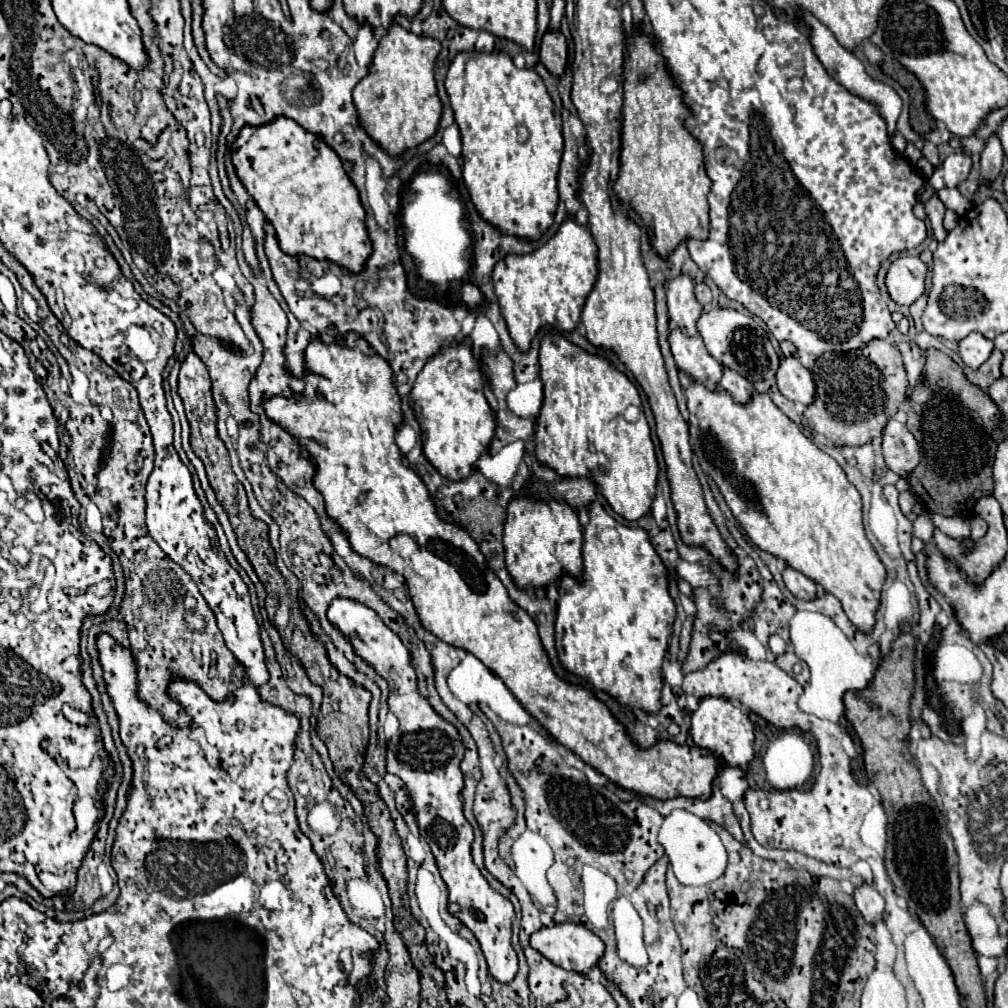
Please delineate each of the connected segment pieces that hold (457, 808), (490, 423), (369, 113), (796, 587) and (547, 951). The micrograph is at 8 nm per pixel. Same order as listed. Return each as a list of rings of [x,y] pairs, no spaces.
[[[336,598],[328,606],[326,616],[330,624],[336,626],[342,636],[352,644],[356,654],[388,682],[388,710],[398,718],[400,730],[394,736],[394,746],[388,742],[386,770],[402,778],[402,782],[406,784],[406,792],[412,802],[410,810],[416,816],[420,834],[430,844],[440,876],[448,886],[448,912],[456,916],[476,936],[488,962],[490,974],[498,982],[510,982],[518,972],[518,958],[510,944],[514,908],[508,898],[500,896],[496,890],[490,888],[470,854],[474,834],[472,826],[462,814],[460,790],[464,786],[464,780],[460,772],[460,756],[464,756],[464,748],[458,730],[446,720],[442,720],[432,710],[428,700],[416,692],[416,674],[410,664],[410,654],[406,646],[378,618],[374,610],[356,600]]]
[[[456,344],[432,356],[418,374],[408,398],[422,430],[426,460],[448,480],[464,480],[494,438],[494,416],[484,396],[484,376],[468,346]]]
[[[392,24],[378,42],[366,78],[362,78],[354,88],[354,106],[358,110],[360,128],[394,158],[420,146],[438,130],[442,114],[434,82],[434,62],[438,52],[438,40],[414,36],[400,24]]]
[[[786,566],[784,572],[782,572],[782,578],[784,578],[786,588],[788,588],[796,598],[808,600],[808,598],[814,598],[814,596],[816,596],[816,584],[814,584],[808,576],[804,576],[802,572],[796,572],[794,568]]]
[[[572,922],[536,930],[530,936],[530,946],[552,964],[574,972],[588,972],[604,954],[602,940],[586,926]]]

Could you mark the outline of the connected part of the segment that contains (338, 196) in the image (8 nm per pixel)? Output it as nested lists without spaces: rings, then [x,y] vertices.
[[[276,116],[274,120],[262,126],[246,124],[238,132],[238,138],[230,148],[230,158],[240,182],[254,198],[258,208],[264,212],[264,216],[270,220],[270,224],[274,226],[276,240],[284,252],[296,256],[306,254],[312,258],[338,262],[340,266],[346,266],[352,272],[360,272],[364,260],[372,252],[372,244],[368,240],[368,232],[364,224],[366,212],[360,204],[356,186],[352,184],[346,170],[342,168],[340,158],[326,144],[322,136],[304,130],[300,124],[296,124],[286,116]]]

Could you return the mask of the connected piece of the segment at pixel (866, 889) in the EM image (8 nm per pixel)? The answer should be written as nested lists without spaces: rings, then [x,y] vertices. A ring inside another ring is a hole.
[[[872,884],[858,886],[854,890],[854,900],[856,900],[856,906],[858,906],[860,914],[870,924],[882,918],[882,914],[884,914],[884,898],[878,894],[878,890]]]

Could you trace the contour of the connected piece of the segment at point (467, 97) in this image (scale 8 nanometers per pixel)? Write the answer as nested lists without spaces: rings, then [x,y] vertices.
[[[472,50],[462,52],[456,56],[456,60],[452,60],[446,74],[446,92],[462,136],[464,184],[478,214],[482,220],[506,236],[516,236],[520,240],[538,240],[554,222],[554,212],[558,206],[556,174],[564,146],[560,110],[554,106],[550,94],[546,92],[542,78],[530,68],[518,70],[504,52],[482,54]]]

